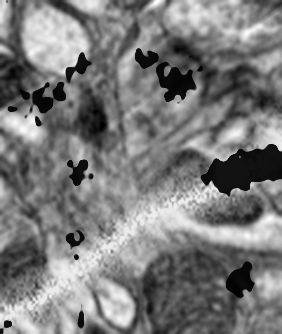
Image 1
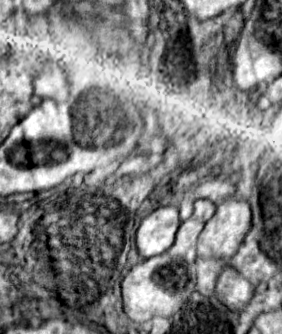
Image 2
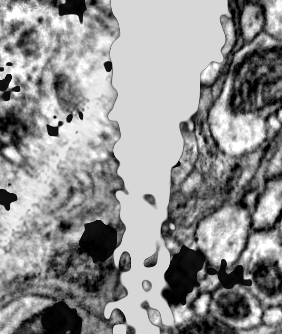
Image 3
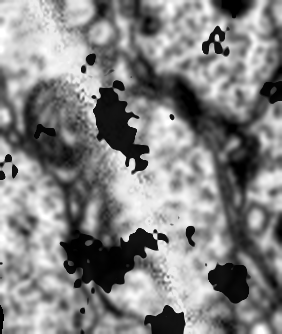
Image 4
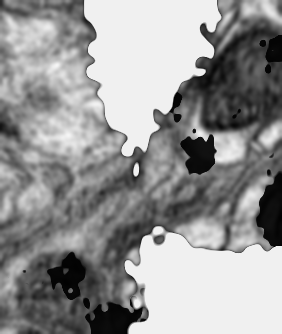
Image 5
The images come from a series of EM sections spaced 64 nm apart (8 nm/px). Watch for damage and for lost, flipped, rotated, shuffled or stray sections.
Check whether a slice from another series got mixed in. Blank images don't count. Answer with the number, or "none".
4

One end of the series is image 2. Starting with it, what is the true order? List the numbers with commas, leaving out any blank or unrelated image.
2, 1, 5, 3

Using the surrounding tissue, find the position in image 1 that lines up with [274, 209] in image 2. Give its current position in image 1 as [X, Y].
[21, 256]

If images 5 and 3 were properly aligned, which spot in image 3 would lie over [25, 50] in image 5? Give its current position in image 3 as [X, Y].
[55, 43]

